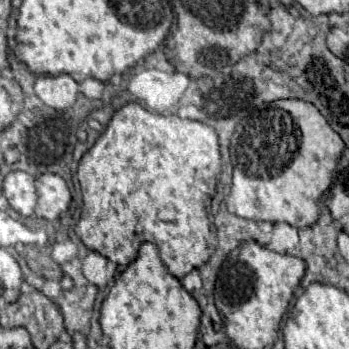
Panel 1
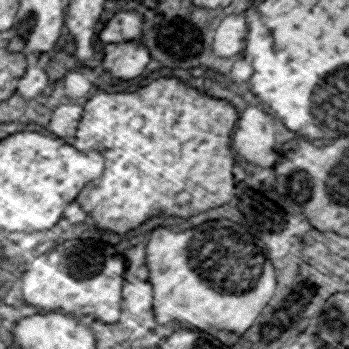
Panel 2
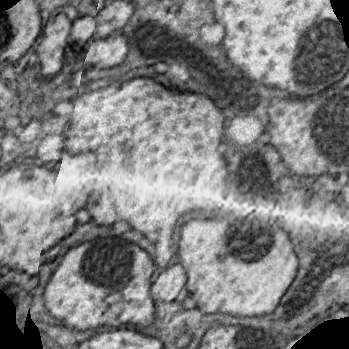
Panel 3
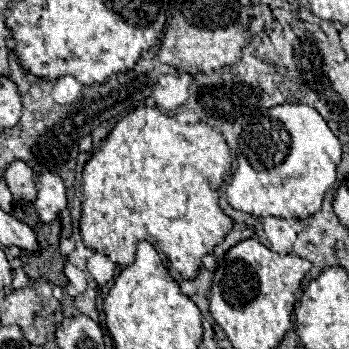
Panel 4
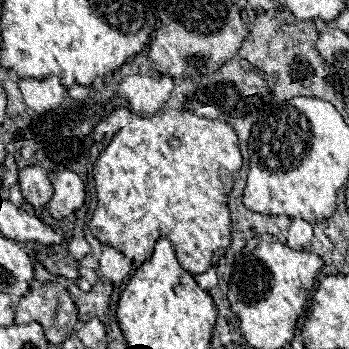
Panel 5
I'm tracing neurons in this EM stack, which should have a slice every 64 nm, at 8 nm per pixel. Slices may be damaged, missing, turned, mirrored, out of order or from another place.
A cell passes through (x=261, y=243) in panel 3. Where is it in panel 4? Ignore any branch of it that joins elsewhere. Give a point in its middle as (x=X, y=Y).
(x=288, y=159)

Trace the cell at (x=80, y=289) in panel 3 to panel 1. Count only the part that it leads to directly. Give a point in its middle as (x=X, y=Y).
(x=254, y=288)

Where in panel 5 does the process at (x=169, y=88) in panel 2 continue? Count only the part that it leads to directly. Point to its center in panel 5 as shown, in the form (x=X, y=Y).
(x=168, y=174)

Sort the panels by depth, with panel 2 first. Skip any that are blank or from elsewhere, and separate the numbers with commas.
2, 1, 5, 4, 3

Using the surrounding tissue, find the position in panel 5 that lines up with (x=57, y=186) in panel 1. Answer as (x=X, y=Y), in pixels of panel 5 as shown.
(x=73, y=182)

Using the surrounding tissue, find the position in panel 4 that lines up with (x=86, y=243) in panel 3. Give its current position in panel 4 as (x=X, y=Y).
(x=212, y=296)

